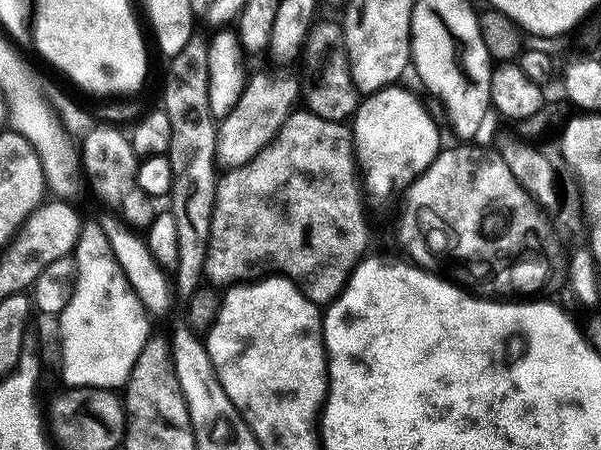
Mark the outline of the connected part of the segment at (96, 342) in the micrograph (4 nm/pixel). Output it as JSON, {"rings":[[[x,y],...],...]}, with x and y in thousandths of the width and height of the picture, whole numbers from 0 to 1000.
{"rings":[[[141,489],[133,511],[133,533],[126,538],[123,556],[123,578],[126,584],[126,636],[123,638],[123,656],[116,664],[116,673],[110,673],[110,682],[97,698],[97,751],[100,749],[100,829],[106,836],[106,856],[125,860],[130,864],[185,864],[198,867],[201,858],[211,849],[213,838],[220,829],[225,800],[230,798],[231,782],[236,780],[238,767],[250,751],[246,736],[246,713],[250,698],[240,687],[238,676],[231,669],[230,656],[218,642],[216,629],[211,624],[210,611],[205,609],[203,593],[191,580],[190,558],[185,556],[183,533],[176,527],[176,516],[166,502],[165,489]]]}

